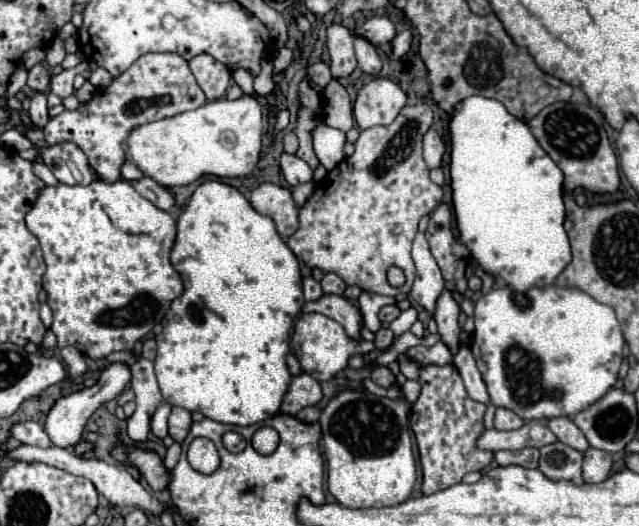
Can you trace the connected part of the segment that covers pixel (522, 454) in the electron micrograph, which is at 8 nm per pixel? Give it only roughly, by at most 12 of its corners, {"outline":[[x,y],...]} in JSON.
{"outline":[[538,449],[498,451],[496,463],[538,467]]}

